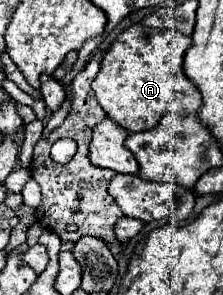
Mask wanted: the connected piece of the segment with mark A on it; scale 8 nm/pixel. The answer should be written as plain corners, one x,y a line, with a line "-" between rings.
143,24
129,26
105,52
101,70
91,84
99,106
129,132
155,128
165,112
175,112
179,116
197,114
201,108
201,94
181,68
183,54
189,46
191,38
181,32
153,30

